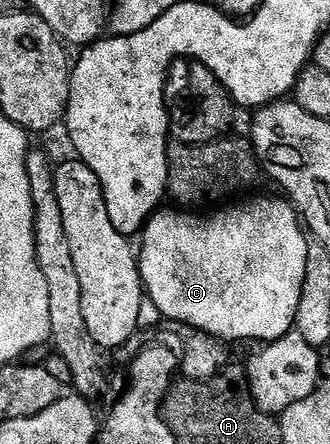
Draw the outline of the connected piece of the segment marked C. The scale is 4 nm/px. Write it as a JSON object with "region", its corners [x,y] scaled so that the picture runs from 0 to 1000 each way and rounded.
{"region":[[[870,448],[861,450],[752,450],[715,455],[706,468],[682,477],[655,477],[645,486],[630,482],[585,482],[570,473],[536,473],[530,466],[500,466],[461,480],[445,505],[430,516],[436,552],[418,559],[418,592],[424,597],[424,633],[436,640],[445,673],[479,689],[488,714],[536,721],[545,730],[573,730],[573,741],[597,748],[630,748],[664,766],[706,770],[703,766],[788,766],[785,770],[821,770],[848,766],[888,745],[897,709],[903,707],[903,680],[915,671],[915,635],[927,626],[927,572],[933,570],[936,534],[915,511],[915,498],[888,462]]]}

